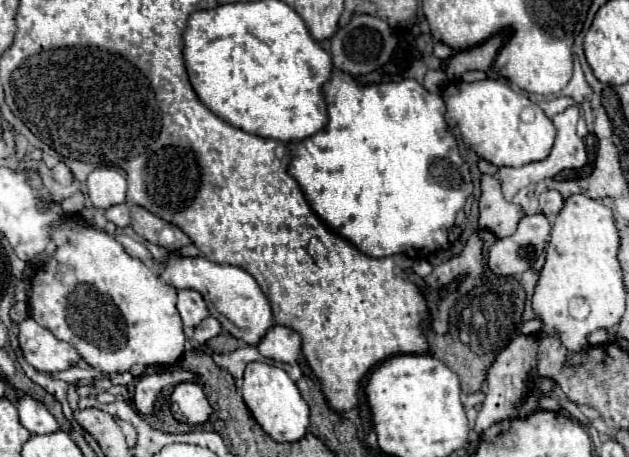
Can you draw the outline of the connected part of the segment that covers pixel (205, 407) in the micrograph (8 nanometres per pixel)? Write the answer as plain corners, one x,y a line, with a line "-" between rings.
182,382
172,390
170,410
178,422
186,422
190,426
204,424
214,414
202,386
196,382

